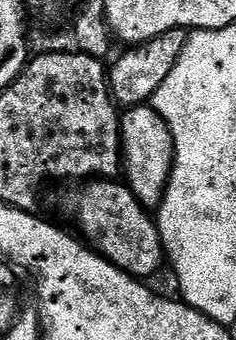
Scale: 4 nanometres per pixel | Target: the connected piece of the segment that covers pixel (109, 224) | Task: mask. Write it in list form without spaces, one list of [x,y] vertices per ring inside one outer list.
[[[87,181],[80,191],[75,191],[67,199],[67,211],[75,218],[77,226],[83,230],[82,238],[104,259],[119,267],[126,275],[140,281],[150,280],[150,275],[158,273],[165,267],[163,238],[159,236],[158,225],[152,212],[139,203],[131,189],[119,181]]]

